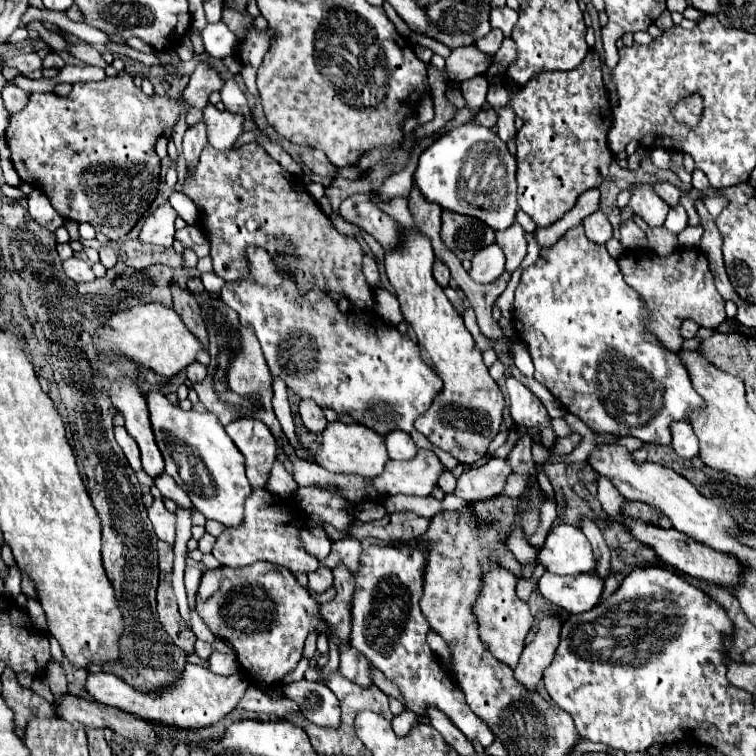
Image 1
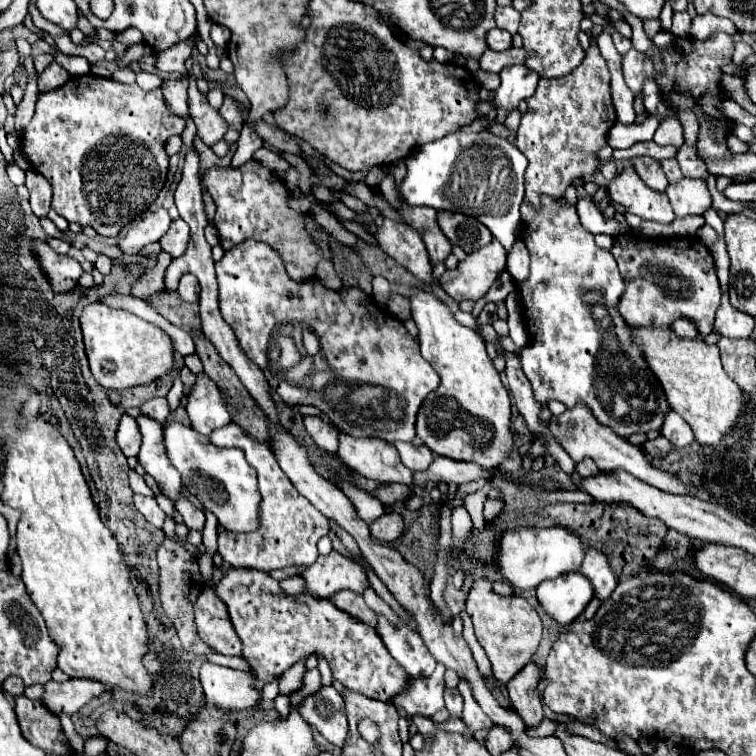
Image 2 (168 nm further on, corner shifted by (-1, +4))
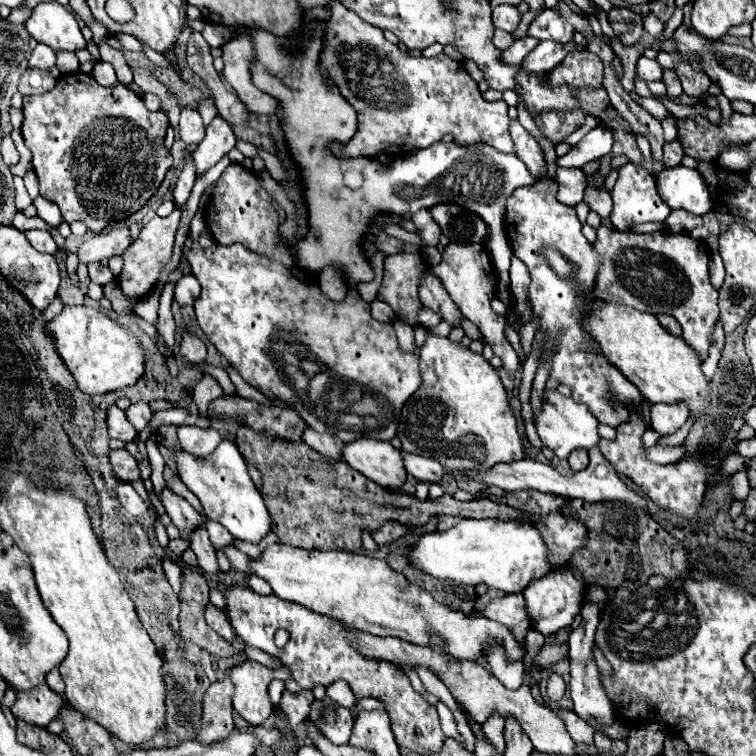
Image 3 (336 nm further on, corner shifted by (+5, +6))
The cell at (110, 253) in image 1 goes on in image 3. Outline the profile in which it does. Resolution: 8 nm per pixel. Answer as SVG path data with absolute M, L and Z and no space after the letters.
M94 262L94 264L88 264L88 274L90 274L90 280L100 284L100 286L106 286L108 282L114 280L114 274L110 272L108 266L100 264L100 262Z

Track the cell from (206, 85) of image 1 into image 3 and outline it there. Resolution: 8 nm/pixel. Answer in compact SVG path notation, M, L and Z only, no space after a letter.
M84 72L62 74L54 90L40 96L24 96L22 112L22 136L32 152L32 166L38 176L40 194L58 204L68 224L82 220L98 234L106 226L126 220L150 200L172 166L172 154L164 148L168 128L166 114L146 110L142 98L128 86L118 84L116 88L104 88Z

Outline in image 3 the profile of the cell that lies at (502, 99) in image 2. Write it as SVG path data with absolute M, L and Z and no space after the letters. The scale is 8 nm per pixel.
M544 40L538 44L538 48L534 48L522 62L524 72L552 72L570 52L580 50L580 46L574 44L574 40L566 42L566 44L558 44L552 40Z

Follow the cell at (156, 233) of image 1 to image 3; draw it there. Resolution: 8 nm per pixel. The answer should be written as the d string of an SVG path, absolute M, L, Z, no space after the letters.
M110 228L100 234L90 236L84 240L84 244L78 248L76 256L80 264L100 262L102 258L110 258L116 254L122 254L130 244L130 230L128 228Z

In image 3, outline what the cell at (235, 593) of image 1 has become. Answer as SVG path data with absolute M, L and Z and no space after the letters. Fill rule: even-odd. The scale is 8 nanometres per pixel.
M242 586L230 588L226 592L226 602L228 602L230 624L240 636L240 640L268 652L274 658L280 658L282 664L286 664L292 670L294 680L304 690L312 690L318 684L330 686L336 680L344 680L352 688L356 700L376 698L384 704L384 710L390 716L390 728L394 732L396 744L402 754L404 752L426 754L442 750L446 734L440 728L436 708L428 704L418 692L414 692L408 676L392 668L392 664L374 662L356 654L356 650L346 640L346 634L350 630L344 628L340 622L328 616L320 616L312 610L304 610L300 604L280 600L274 594L260 596L250 588ZM278 628L284 628L290 634L290 640L284 648L276 648L274 644L274 632Z

